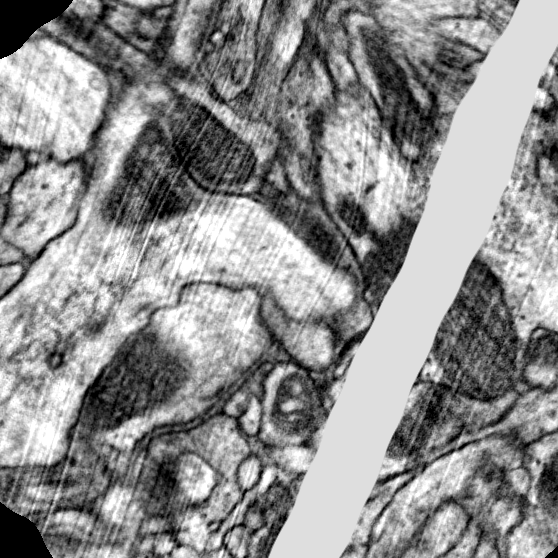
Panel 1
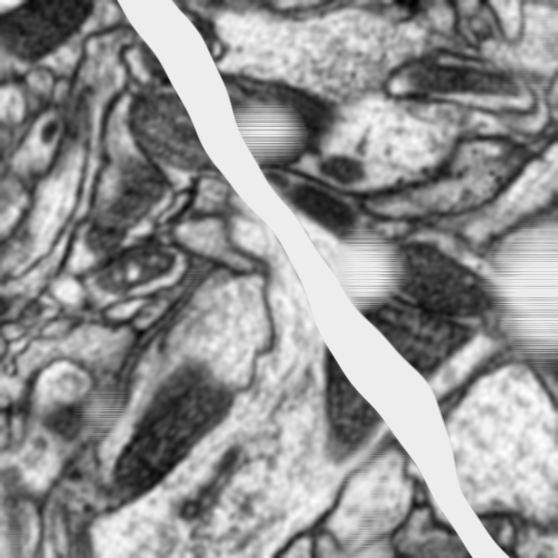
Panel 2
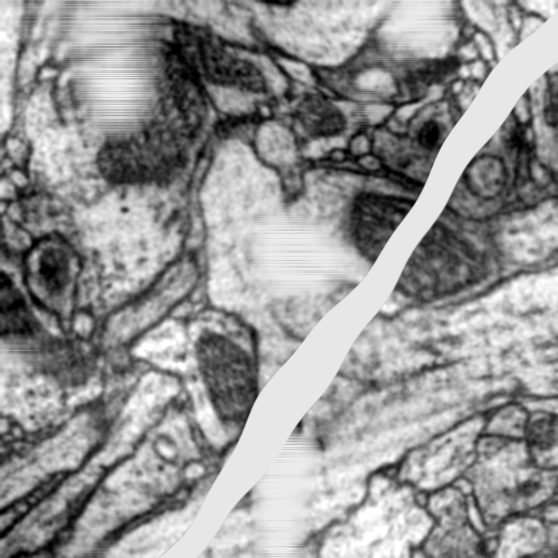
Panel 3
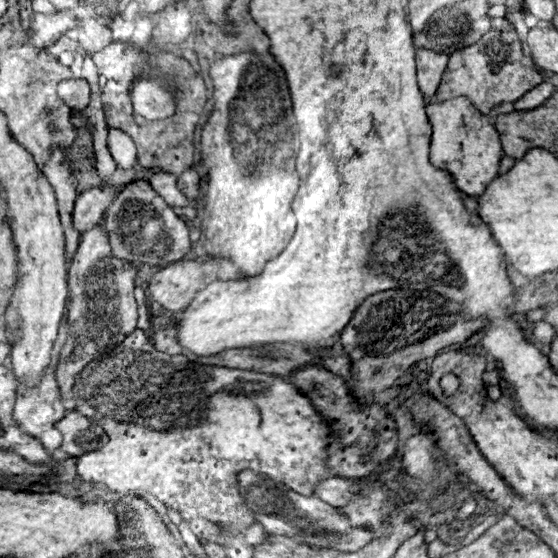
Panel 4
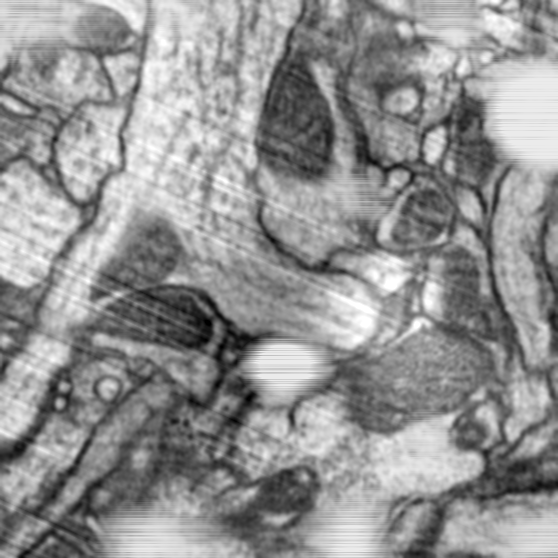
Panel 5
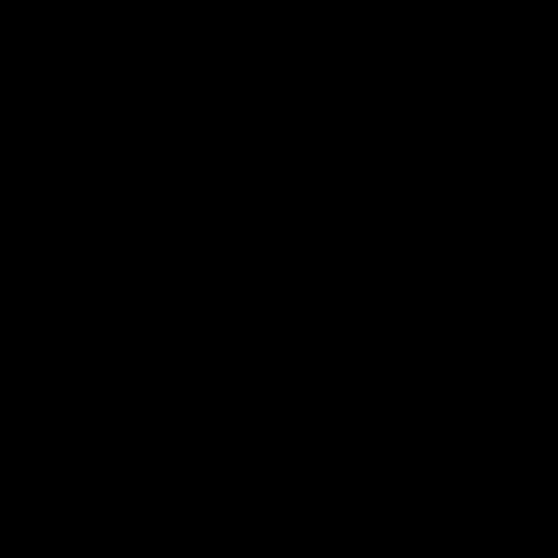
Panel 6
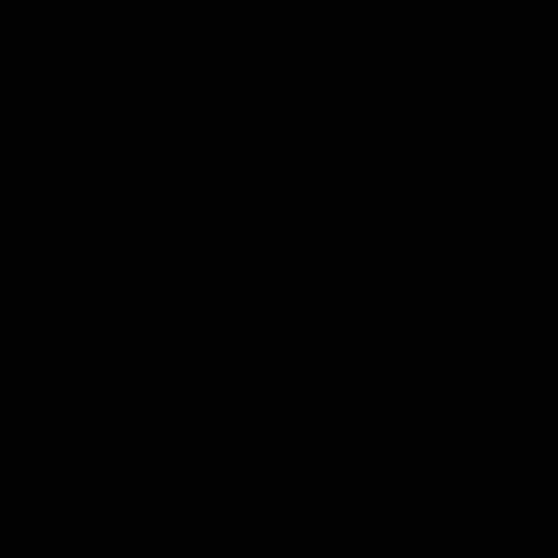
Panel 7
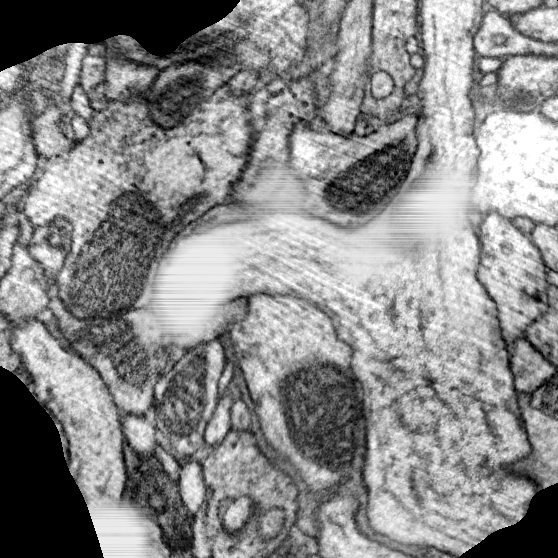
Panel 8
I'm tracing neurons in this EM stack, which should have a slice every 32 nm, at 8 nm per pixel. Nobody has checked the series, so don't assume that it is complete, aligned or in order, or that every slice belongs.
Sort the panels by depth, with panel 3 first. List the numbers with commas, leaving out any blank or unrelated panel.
3, 8, 5, 4, 1, 2

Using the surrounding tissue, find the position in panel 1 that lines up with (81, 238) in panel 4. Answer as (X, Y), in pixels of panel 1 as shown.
(389, 477)

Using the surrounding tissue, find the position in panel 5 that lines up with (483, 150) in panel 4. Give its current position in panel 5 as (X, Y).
(71, 159)

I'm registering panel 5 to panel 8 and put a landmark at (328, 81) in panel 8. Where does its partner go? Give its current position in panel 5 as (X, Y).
(154, 427)

